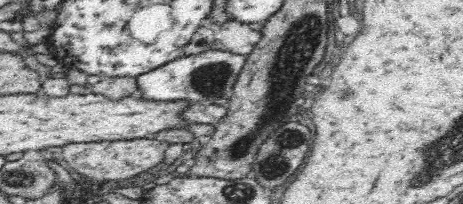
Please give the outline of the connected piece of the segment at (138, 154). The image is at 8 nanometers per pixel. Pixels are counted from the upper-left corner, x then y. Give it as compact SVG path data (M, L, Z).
M119 140L119 142L87 142L87 144L69 144L63 146L62 157L70 168L76 170L87 179L101 182L127 180L157 166L163 162L165 150L169 148L167 142L157 140Z

